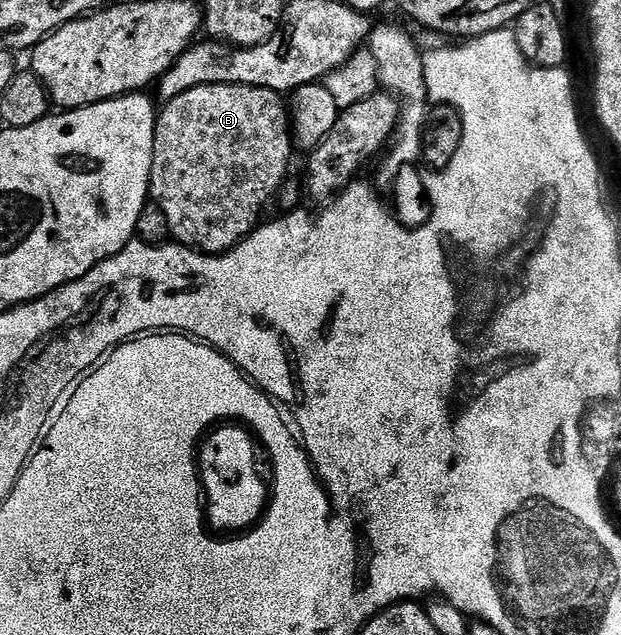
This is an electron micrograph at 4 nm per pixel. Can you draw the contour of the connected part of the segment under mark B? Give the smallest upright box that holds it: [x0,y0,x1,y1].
[148,85,293,253]

